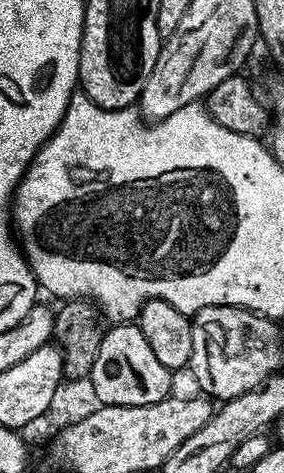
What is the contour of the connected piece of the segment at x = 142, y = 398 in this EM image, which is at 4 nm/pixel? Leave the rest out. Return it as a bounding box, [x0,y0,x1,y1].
[90,323,172,405]

